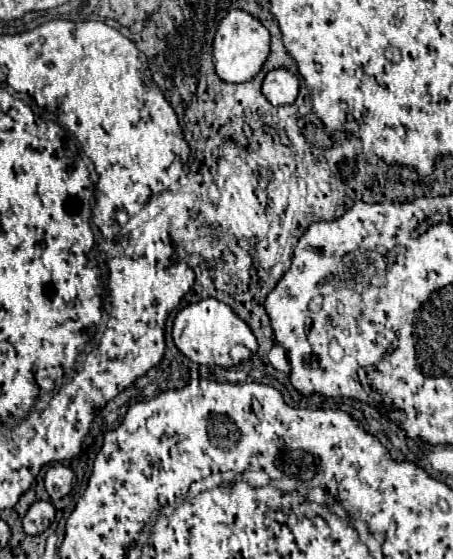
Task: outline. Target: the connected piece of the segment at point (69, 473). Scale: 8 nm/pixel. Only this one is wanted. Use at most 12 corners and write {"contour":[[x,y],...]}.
{"contour":[[61,463],[45,475],[51,499],[61,499],[73,489],[75,473]]}

